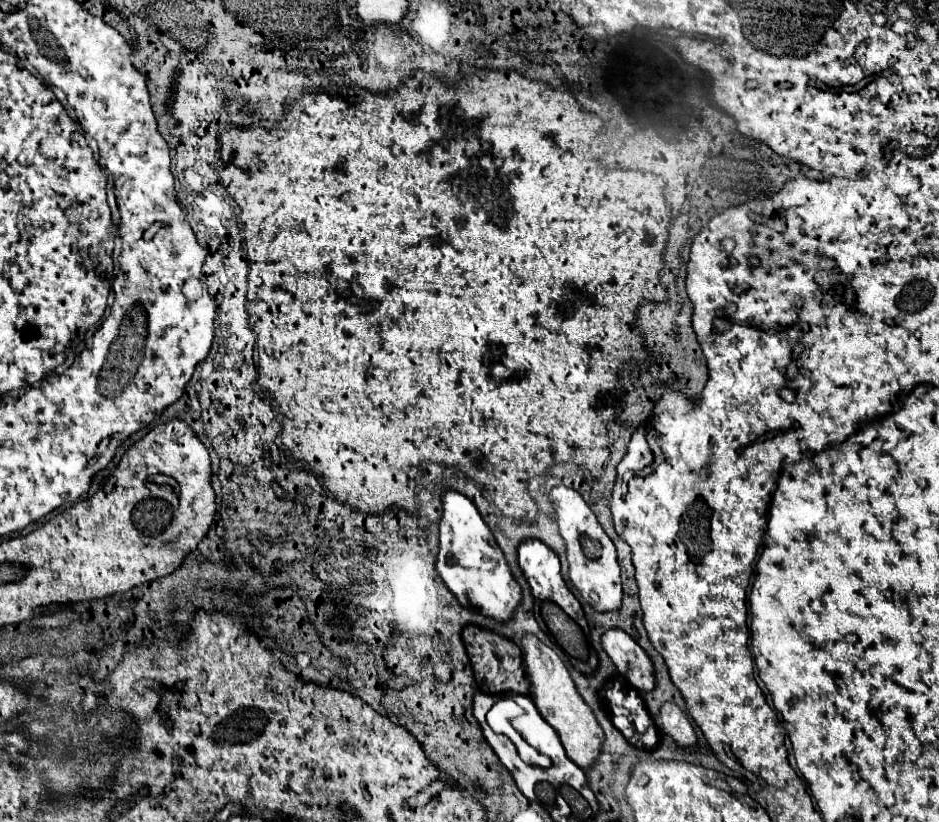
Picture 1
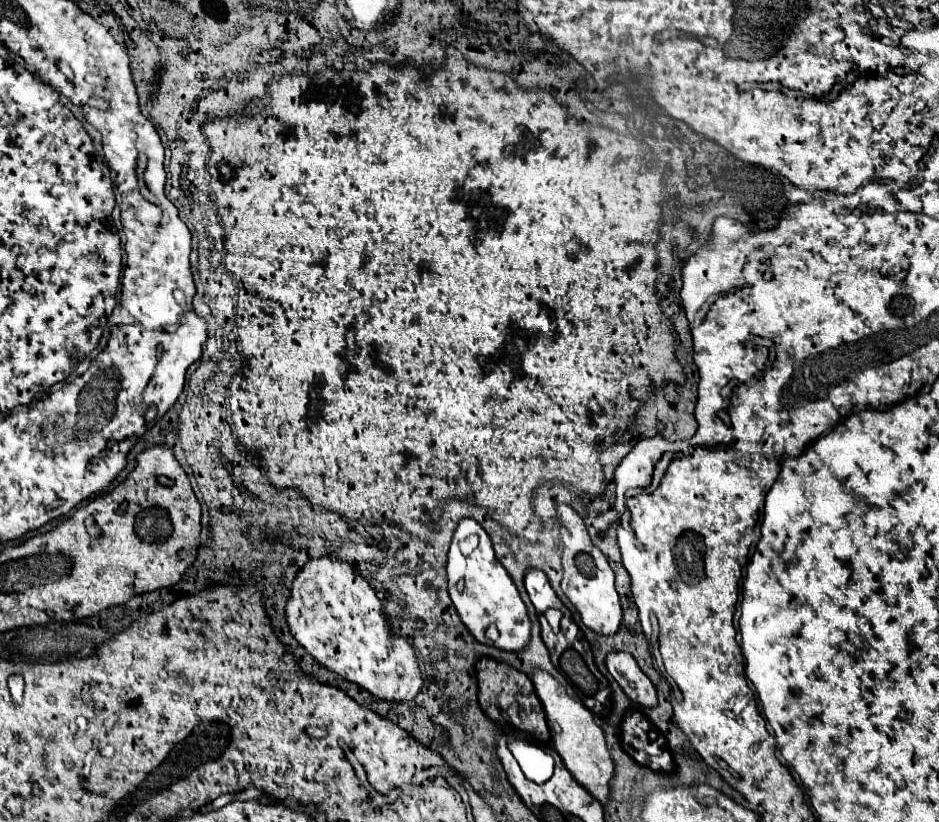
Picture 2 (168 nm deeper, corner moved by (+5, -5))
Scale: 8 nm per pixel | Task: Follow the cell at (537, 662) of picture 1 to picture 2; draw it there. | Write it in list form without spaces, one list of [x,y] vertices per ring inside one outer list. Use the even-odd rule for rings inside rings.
[[[532,669],[532,683],[538,693],[538,699],[544,705],[546,721],[550,729],[550,741],[558,755],[562,757],[564,765],[572,773],[572,777],[592,793],[594,799],[600,803],[608,801],[608,783],[612,779],[612,759],[606,749],[604,731],[594,723],[594,715],[590,709],[584,707],[582,701],[570,699],[566,689],[558,679],[554,679],[550,673],[544,673],[544,669]]]

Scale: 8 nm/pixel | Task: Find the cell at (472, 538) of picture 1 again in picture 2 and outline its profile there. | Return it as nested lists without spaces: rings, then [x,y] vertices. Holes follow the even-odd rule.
[[[464,517],[458,521],[458,527],[452,537],[452,545],[448,551],[448,565],[446,565],[446,577],[448,577],[448,593],[450,599],[464,621],[464,625],[470,629],[470,633],[484,643],[484,631],[488,625],[496,625],[500,631],[500,637],[496,639],[496,647],[508,649],[508,651],[520,651],[526,647],[530,639],[530,619],[526,613],[526,605],[520,599],[520,593],[508,575],[508,571],[500,565],[500,561],[494,555],[492,541],[488,533],[470,517]],[[468,535],[478,535],[480,543],[470,555],[462,555],[458,541],[466,539]]]

